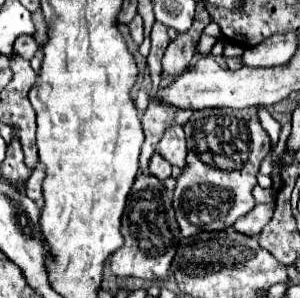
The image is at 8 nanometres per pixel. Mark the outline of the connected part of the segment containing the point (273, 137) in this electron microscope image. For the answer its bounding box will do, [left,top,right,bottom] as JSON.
[260,108,280,148]

